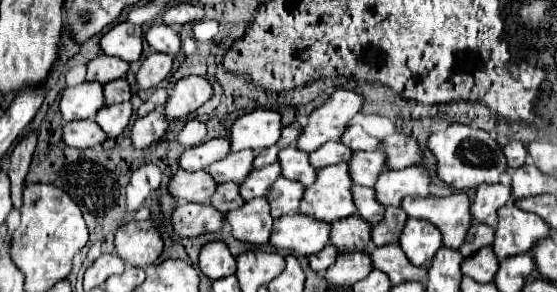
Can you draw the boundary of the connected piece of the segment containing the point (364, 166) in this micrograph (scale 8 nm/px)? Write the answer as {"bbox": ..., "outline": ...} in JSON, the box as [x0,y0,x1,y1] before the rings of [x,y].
{"bbox":[349,151,387,187],"outline":[[[357,151],[353,163],[349,163],[349,173],[355,185],[375,187],[379,175],[387,169],[387,157],[383,151]]]}

